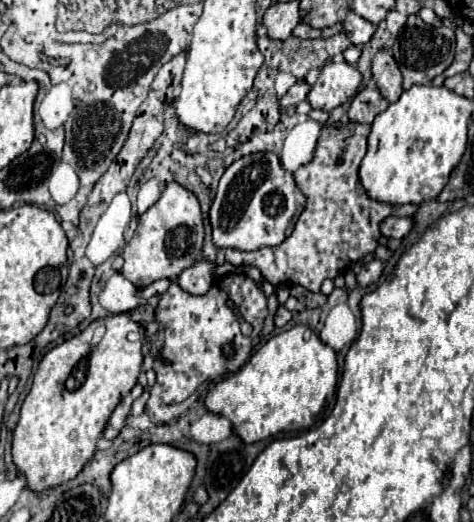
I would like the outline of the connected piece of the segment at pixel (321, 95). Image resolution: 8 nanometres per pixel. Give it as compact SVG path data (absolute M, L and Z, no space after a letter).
M345 61L327 63L317 83L311 87L307 101L311 103L313 109L331 113L335 107L343 105L357 93L357 87L361 83L359 77L361 73Z

